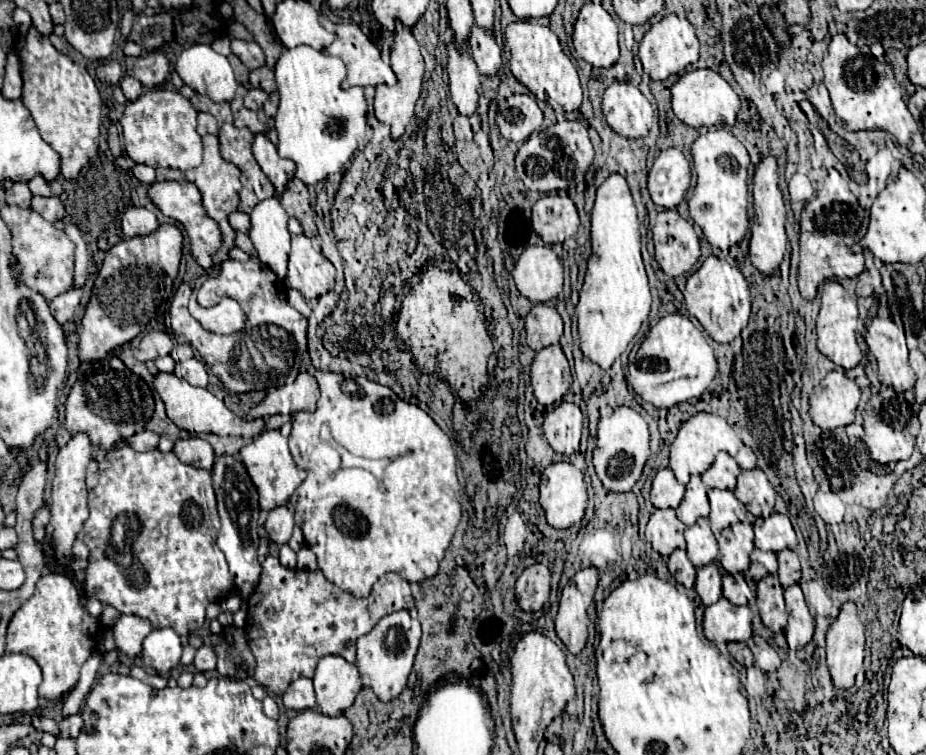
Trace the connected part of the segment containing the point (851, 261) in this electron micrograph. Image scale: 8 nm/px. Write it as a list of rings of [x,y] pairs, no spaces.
[[[834,169],[801,214],[797,282],[801,296],[807,300],[815,298],[821,282],[831,278],[856,278],[864,271],[863,254],[851,248],[865,236],[867,220],[865,210],[861,210],[857,198],[851,194],[847,181]]]

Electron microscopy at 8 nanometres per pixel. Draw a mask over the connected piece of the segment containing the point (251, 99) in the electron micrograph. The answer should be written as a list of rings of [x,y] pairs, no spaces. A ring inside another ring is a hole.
[[[251,88],[249,92],[247,92],[247,96],[245,96],[245,108],[249,108],[249,110],[261,110],[263,108],[263,102],[269,98],[269,94],[267,92],[263,92],[263,90],[259,90],[259,88]]]

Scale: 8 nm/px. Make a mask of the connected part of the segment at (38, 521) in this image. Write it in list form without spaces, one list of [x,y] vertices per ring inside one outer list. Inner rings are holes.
[[[41,506],[37,512],[35,512],[35,518],[33,518],[33,532],[35,532],[35,540],[43,540],[45,538],[45,526],[49,522],[49,508],[47,506]]]

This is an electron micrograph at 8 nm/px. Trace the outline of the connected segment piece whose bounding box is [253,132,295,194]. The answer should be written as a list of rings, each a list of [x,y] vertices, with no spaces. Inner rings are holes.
[[[263,132],[255,134],[253,156],[255,156],[257,164],[261,166],[261,170],[267,174],[267,178],[273,182],[275,190],[281,194],[287,180],[293,178],[293,174],[295,174],[295,162],[281,158],[277,154],[275,144]]]

